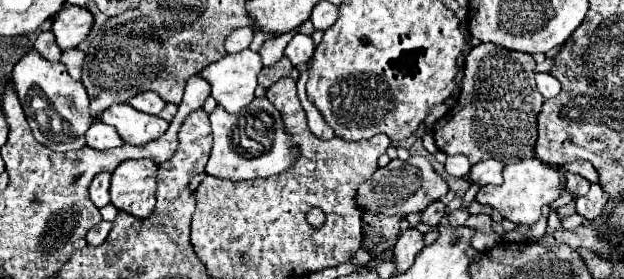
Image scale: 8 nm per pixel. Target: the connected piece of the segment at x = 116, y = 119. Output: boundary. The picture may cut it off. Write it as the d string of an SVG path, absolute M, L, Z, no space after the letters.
M113 104L101 114L101 120L115 126L127 144L147 144L149 140L161 138L169 128L169 122L161 116L137 112L129 104Z

